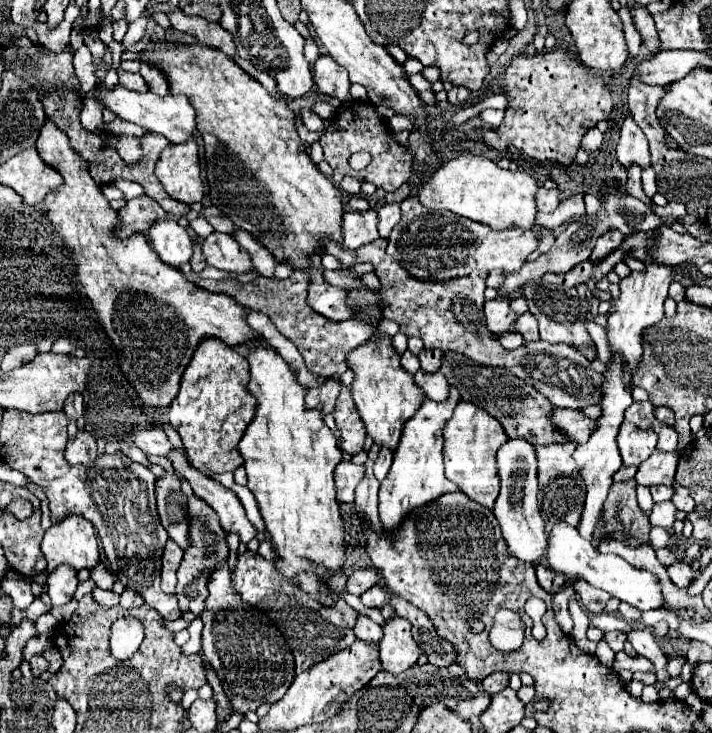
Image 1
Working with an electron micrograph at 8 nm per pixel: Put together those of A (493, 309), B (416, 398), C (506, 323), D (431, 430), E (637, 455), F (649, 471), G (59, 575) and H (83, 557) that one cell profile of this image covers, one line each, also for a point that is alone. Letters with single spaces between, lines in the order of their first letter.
A C
B
D
E
F
G
H

